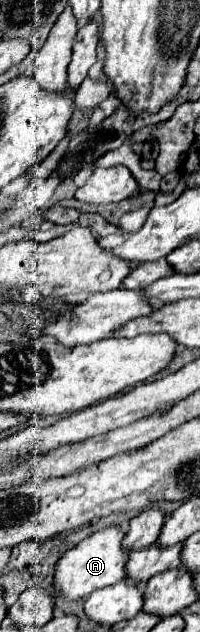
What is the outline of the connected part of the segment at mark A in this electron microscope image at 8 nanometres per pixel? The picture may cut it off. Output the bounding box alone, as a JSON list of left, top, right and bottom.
[54,527,128,601]

